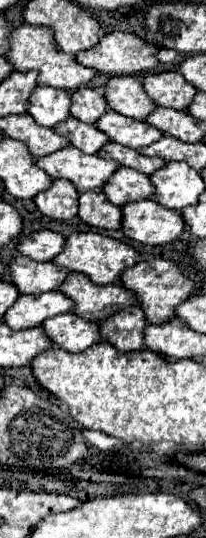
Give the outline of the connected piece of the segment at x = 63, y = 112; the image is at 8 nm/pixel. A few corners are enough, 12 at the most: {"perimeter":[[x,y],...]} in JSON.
{"perimeter":[[40,85],[28,113],[54,127],[70,117],[68,91]]}

